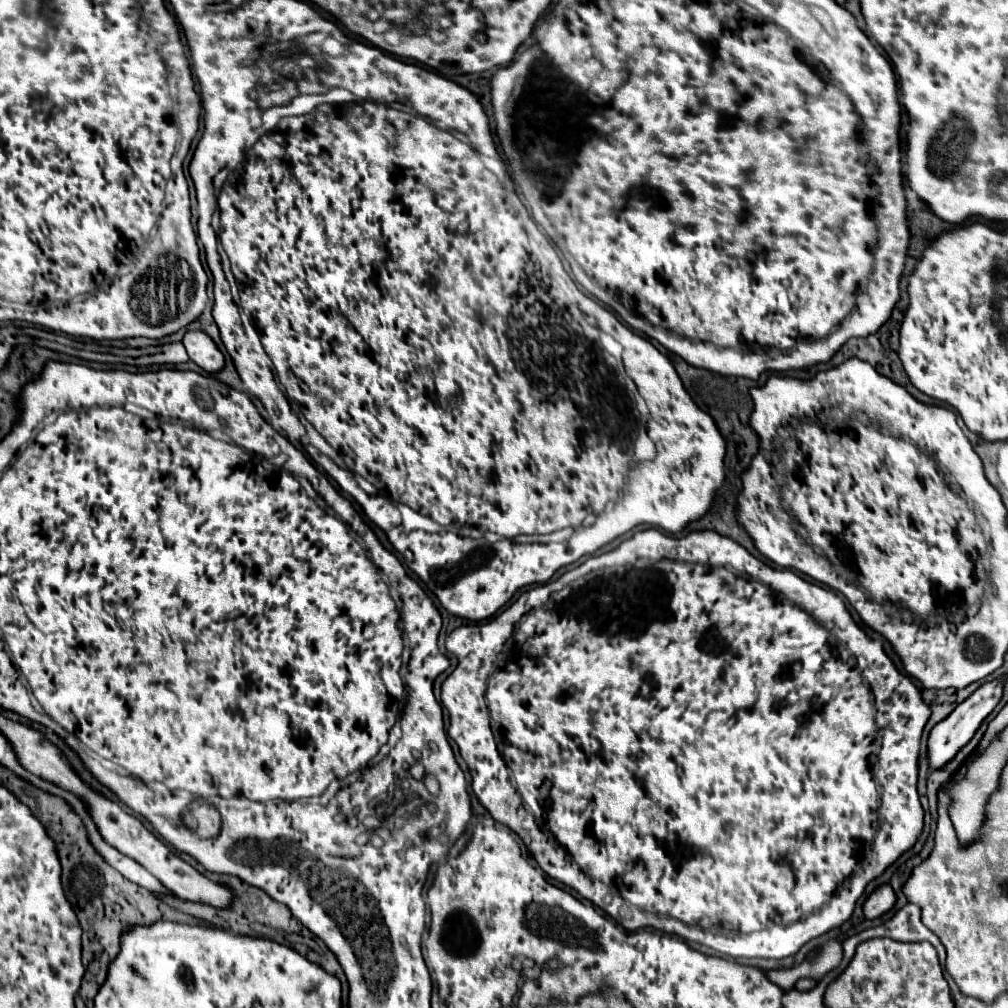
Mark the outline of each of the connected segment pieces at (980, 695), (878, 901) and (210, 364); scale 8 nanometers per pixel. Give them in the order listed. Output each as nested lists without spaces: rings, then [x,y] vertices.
[[[995,678],[991,682],[981,684],[965,702],[961,702],[943,722],[939,722],[929,736],[929,764],[931,768],[941,768],[945,762],[949,762],[977,732],[981,722],[993,712],[993,708],[999,704],[1003,696],[1003,678]]]
[[[889,884],[879,886],[879,888],[867,898],[867,902],[865,902],[865,906],[863,906],[865,918],[869,918],[869,920],[871,920],[871,918],[879,918],[881,914],[885,914],[887,910],[893,908],[895,900],[897,900],[897,896],[895,896],[895,892],[893,892],[893,888],[891,888]]]
[[[189,330],[183,336],[183,344],[187,348],[189,358],[209,374],[219,372],[225,366],[225,358],[215,342],[201,330]]]

